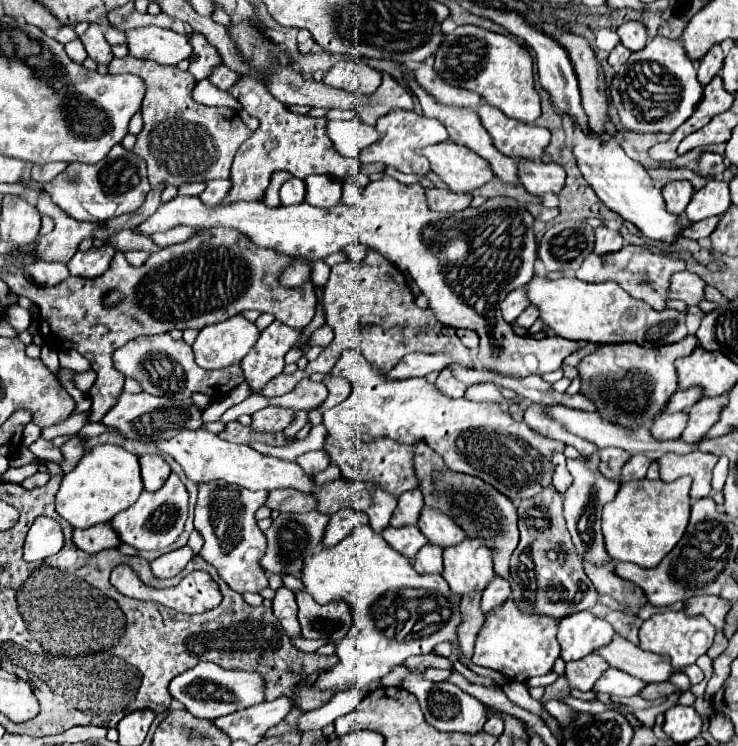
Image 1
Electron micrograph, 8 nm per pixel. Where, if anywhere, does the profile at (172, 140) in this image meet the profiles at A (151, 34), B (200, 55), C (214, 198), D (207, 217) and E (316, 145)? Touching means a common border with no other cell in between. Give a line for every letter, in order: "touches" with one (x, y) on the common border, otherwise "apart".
A: touches (151, 60)
B: touches (191, 74)
C: touches (217, 178)
D: touches (149, 216)
E: touches (236, 153)

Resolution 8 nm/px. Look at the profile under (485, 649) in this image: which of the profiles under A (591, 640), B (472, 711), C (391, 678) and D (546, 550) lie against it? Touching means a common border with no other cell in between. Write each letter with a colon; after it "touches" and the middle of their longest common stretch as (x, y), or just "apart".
A: touches (556, 637)
B: apart
C: apart
D: touches (531, 610)

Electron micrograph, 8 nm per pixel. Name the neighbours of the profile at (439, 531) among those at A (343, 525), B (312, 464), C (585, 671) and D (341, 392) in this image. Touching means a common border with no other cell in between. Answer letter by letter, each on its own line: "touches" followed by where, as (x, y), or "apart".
A: apart
B: apart
C: apart
D: apart

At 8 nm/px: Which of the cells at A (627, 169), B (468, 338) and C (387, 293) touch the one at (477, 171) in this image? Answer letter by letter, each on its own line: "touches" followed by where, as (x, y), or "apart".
A: apart
B: apart
C: apart

